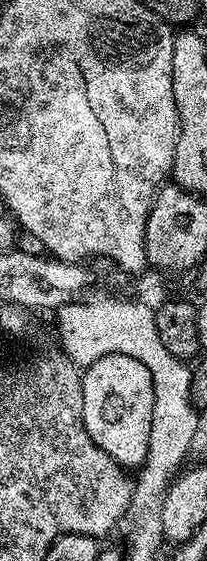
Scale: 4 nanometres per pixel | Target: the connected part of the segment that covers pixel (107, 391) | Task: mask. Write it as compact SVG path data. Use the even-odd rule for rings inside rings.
M105 355L82 371L82 420L86 426L88 437L104 453L108 453L117 463L127 469L141 468L146 461L146 454L150 446L148 437L152 429L152 413L154 412L154 386L152 385L152 373L136 361L131 355Z

